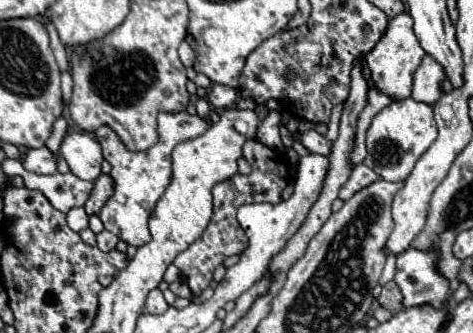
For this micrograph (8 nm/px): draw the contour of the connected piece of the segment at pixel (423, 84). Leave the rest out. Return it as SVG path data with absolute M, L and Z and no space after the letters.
M425 55L421 65L415 71L413 95L411 97L415 101L423 101L423 103L433 105L443 93L443 89L441 89L443 79L445 79L445 69L433 57Z

